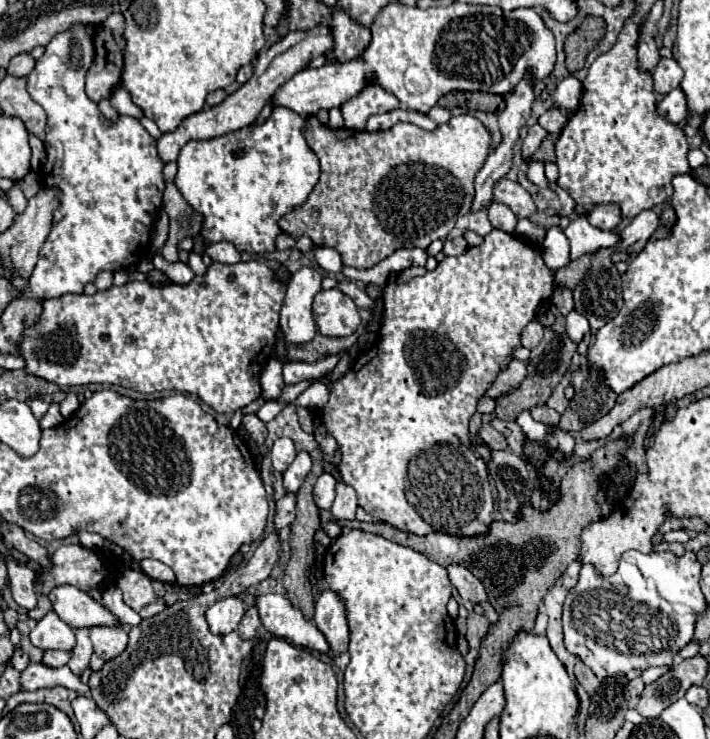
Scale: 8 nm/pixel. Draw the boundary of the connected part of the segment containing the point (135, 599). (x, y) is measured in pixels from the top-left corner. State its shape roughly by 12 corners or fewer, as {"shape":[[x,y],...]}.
{"shape":[[119,574],[125,604],[139,612],[157,600],[151,578]]}

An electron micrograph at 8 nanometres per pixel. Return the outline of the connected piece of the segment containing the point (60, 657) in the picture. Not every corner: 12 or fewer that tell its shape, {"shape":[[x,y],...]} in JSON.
{"shape":[[47,650],[41,660],[49,668],[69,662],[69,652]]}

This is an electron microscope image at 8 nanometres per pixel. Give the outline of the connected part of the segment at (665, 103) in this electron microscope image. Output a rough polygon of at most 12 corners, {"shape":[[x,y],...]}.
{"shape":[[681,88],[671,90],[655,110],[671,124],[689,114]]}

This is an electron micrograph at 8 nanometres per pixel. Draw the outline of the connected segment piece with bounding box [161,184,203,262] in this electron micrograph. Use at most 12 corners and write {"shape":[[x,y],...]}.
{"shape":[[175,184],[163,192],[169,234],[161,254],[177,262],[177,244],[201,231],[197,214]]}

